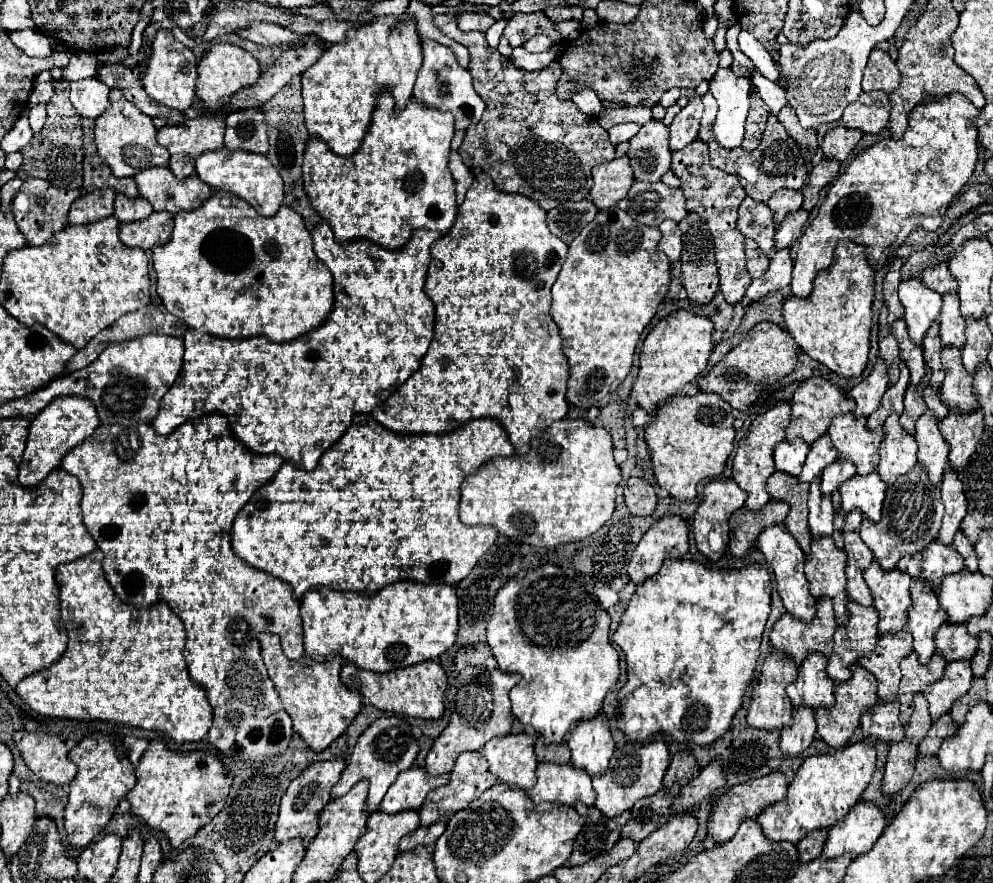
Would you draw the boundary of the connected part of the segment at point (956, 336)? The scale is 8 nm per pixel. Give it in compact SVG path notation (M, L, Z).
M948 293L942 297L942 311L938 317L940 323L940 339L944 347L964 347L964 319L960 315L960 301L956 297L956 293Z

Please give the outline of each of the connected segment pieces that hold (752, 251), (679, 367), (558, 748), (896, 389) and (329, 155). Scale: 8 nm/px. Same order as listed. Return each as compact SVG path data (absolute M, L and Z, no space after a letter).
M746 239L746 259L748 259L746 269L748 269L752 279L762 277L770 265L770 259L766 257L766 253L752 239Z
M676 311L654 325L646 335L640 349L640 371L634 381L630 397L644 411L658 411L658 407L672 395L680 393L682 387L694 381L708 365L712 353L712 321L692 311Z
M542 741L536 743L534 747L534 753L536 753L536 761L538 763L556 763L564 764L568 763L571 758L571 753L566 743L552 744L550 747L546 747Z
M900 361L900 379L894 387L888 387L888 391L884 395L886 407L890 407L890 411L894 411L894 413L902 413L902 399L908 389L908 377L910 377L908 367L904 365L904 361Z
M382 93L370 129L352 157L338 157L318 137L308 139L302 165L304 191L340 243L368 239L396 251L416 229L448 235L458 217L454 179L448 171L452 137L450 113L410 101L400 115L394 115L394 99Z

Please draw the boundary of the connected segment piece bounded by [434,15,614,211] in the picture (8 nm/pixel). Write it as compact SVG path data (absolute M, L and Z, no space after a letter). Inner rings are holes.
M436 15L434 25L442 29L442 33L462 45L466 45L472 53L470 61L470 75L474 77L474 89L480 95L480 99L486 103L486 111L478 125L470 127L466 131L466 137L460 147L460 155L464 163L472 171L484 171L492 177L496 189L504 193L520 193L532 201L536 201L542 209L550 211L566 201L582 201L590 193L592 183L592 167L600 165L604 161L614 159L614 145L608 141L606 129L596 125L596 117L584 115L572 101L560 101L554 97L556 81L562 75L562 68L558 61L554 61L540 69L540 71L524 71L510 63L508 57L502 57L497 49L490 49L484 33L470 31L464 33L458 29L458 21L454 15Z

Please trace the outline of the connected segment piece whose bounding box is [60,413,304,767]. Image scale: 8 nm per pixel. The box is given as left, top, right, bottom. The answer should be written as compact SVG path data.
M220 413L200 419L206 419L206 423L184 423L166 437L154 433L146 423L130 427L100 425L88 441L74 447L62 459L60 469L78 477L82 485L84 525L104 553L102 567L114 593L126 605L142 609L164 601L182 619L186 627L184 659L190 679L206 691L214 709L208 743L224 757L240 759L254 767L256 763L280 757L292 741L292 719L280 705L274 685L264 671L258 633L281 636L284 655L300 659L304 655L300 601L294 599L286 583L250 567L232 553L230 529L236 513L256 489L276 475L284 461L276 455L252 455L242 443L234 441L230 425Z

